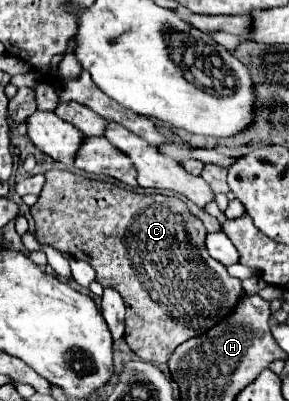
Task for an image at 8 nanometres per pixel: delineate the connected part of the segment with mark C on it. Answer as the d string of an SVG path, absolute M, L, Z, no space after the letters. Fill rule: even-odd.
M49 170L45 172L45 186L39 202L31 206L31 216L41 246L45 244L71 254L75 260L89 262L97 272L97 282L103 288L115 288L121 294L127 306L125 342L145 362L167 364L179 344L205 334L209 328L219 324L231 310L235 310L245 294L241 282L231 278L227 268L209 256L205 248L207 230L203 222L195 218L177 196L137 194L67 170Z

